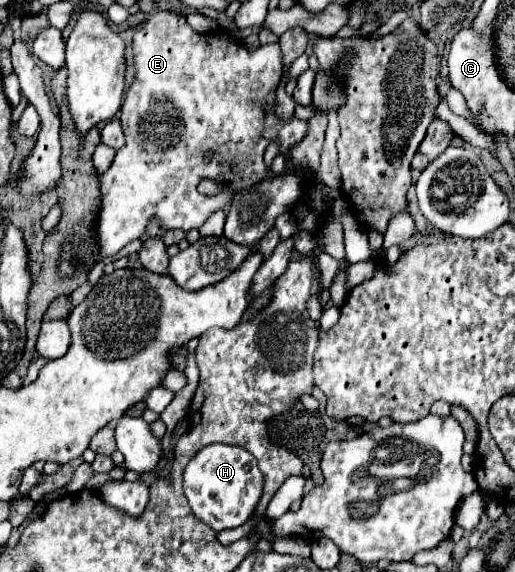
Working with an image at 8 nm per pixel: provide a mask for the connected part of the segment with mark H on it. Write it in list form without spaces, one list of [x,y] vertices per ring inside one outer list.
[[[227,443],[205,445],[183,471],[183,495],[189,501],[189,507],[193,515],[213,531],[233,529],[247,523],[259,505],[261,493],[263,473],[255,457],[243,447]]]

